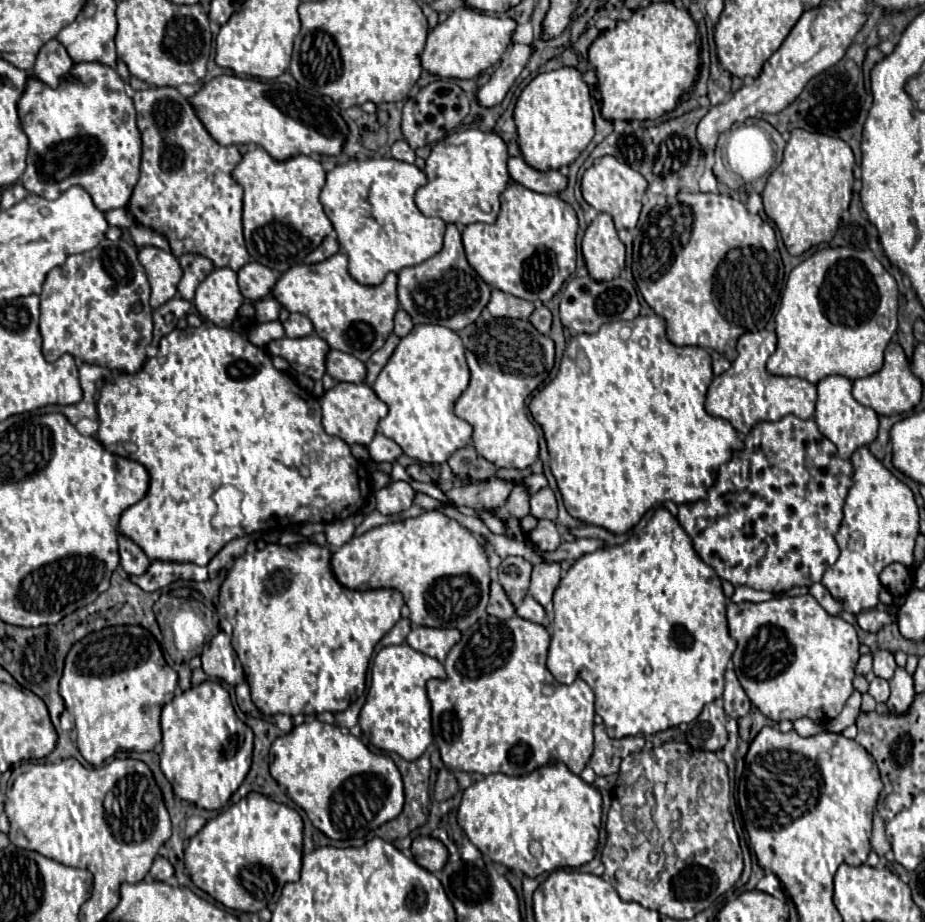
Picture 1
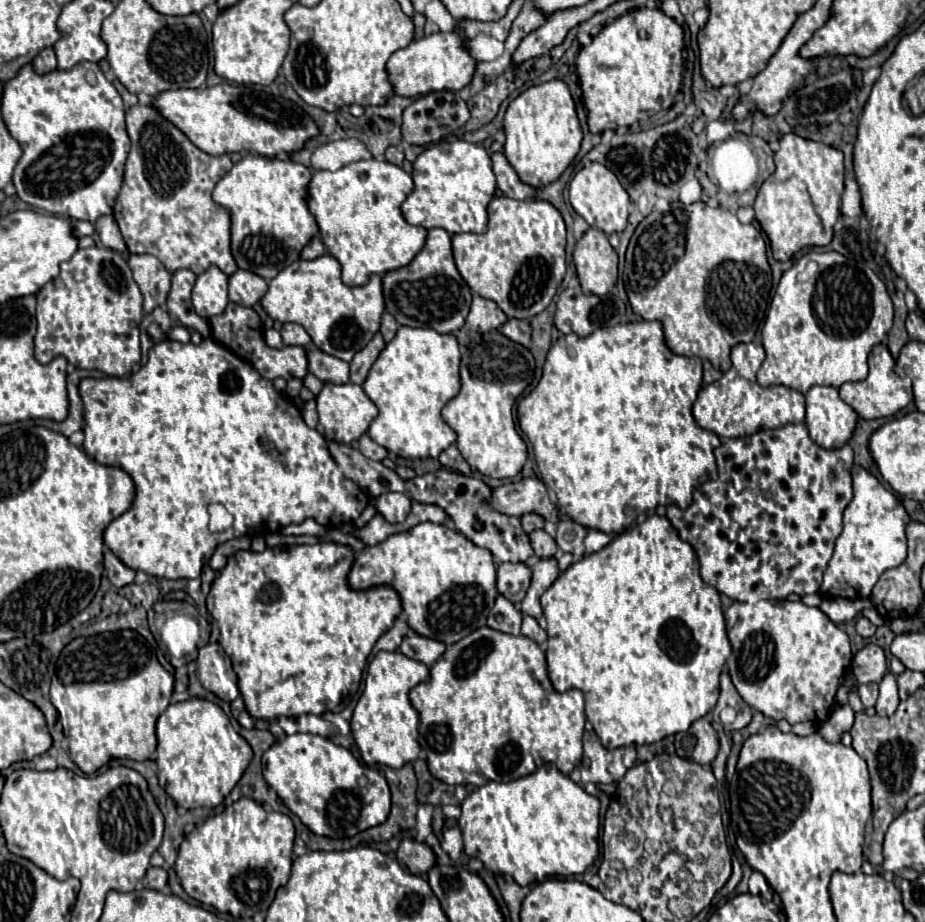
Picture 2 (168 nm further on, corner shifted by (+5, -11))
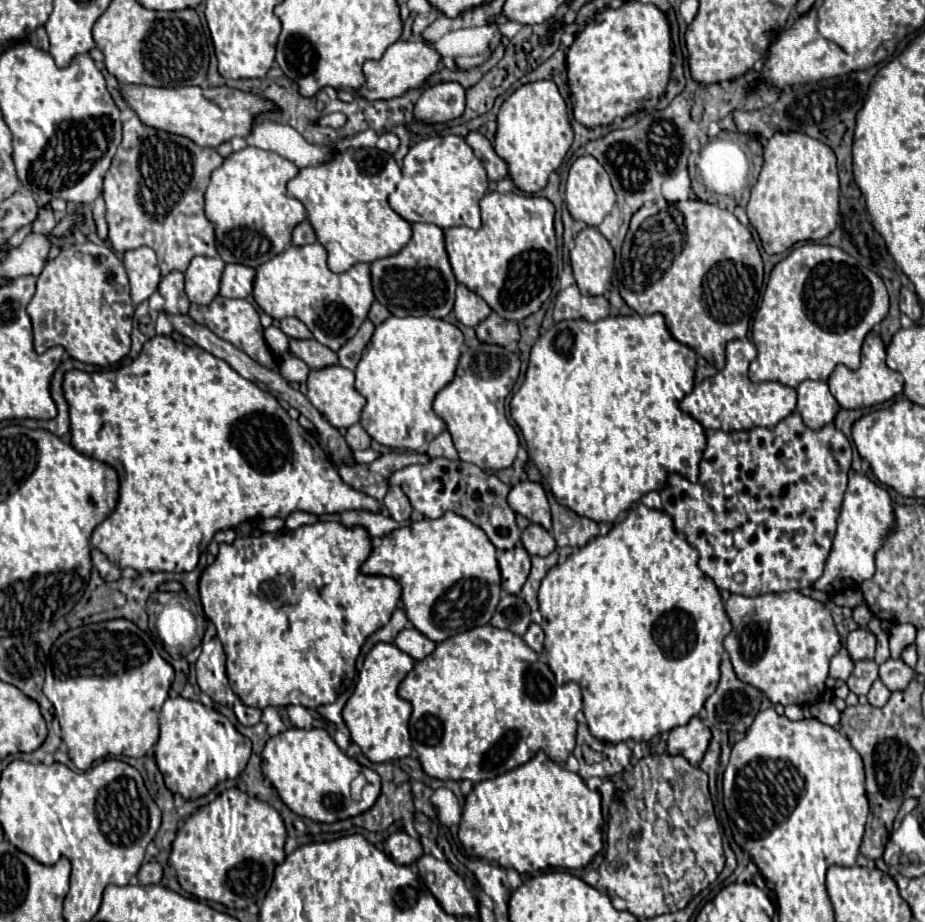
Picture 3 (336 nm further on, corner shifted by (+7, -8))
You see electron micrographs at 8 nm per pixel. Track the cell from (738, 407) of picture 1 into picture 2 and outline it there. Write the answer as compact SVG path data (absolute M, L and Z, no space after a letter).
M752 342L750 344L736 344L732 348L732 368L726 374L722 374L720 380L716 380L708 386L702 386L702 390L698 392L698 398L692 406L692 416L694 416L696 424L714 432L720 438L744 438L744 436L750 436L750 434L764 430L764 428L780 428L786 424L804 422L804 414L806 414L804 394L800 394L798 390L792 390L788 386L766 386L766 388L762 388L756 382L756 372L758 372L762 362L764 362L762 344L752 344Z

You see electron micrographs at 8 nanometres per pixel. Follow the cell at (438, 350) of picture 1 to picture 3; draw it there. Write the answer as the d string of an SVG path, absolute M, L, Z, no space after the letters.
M390 317L376 327L372 341L356 367L356 389L366 397L360 425L384 447L418 451L444 431L444 421L432 411L436 393L456 373L464 337L458 327L434 317Z

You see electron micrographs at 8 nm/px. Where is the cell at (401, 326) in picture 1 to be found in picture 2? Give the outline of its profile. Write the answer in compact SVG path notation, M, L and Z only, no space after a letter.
M384 312L384 316L382 316L382 324L380 324L380 334L384 336L384 340L386 340L386 342L390 342L390 340L394 338L396 330L398 330L396 320L394 320L388 312Z

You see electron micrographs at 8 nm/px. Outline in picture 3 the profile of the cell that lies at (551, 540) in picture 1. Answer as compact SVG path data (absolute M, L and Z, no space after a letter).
M536 523L528 525L522 531L522 545L530 555L542 555L542 557L550 555L556 549L554 537L544 527L538 527Z

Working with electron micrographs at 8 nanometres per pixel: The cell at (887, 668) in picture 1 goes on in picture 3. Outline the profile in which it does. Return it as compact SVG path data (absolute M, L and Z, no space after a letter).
M856 629L848 635L846 639L846 651L852 657L852 661L858 659L870 659L874 661L874 651L876 651L876 637L874 633L866 629Z

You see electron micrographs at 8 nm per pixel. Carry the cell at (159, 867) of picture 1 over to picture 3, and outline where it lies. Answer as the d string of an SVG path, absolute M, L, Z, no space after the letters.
M152 861L152 863L144 863L138 871L138 881L142 885L150 885L150 883L160 883L162 879L162 867L158 861Z

